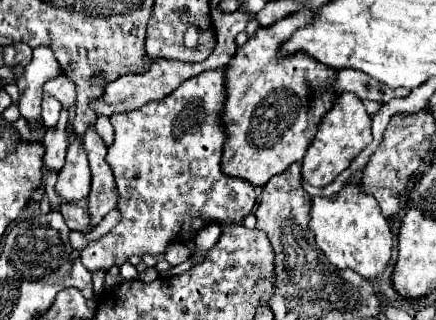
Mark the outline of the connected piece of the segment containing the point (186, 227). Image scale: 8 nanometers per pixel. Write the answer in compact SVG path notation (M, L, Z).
M225 67L209 69L199 77L191 77L191 81L183 81L183 85L179 85L179 89L169 93L163 101L151 101L151 105L143 105L143 109L111 117L115 141L109 145L105 159L115 175L119 191L117 207L121 209L123 219L105 237L91 241L81 251L81 261L89 271L107 271L111 265L123 265L131 255L141 257L143 253L163 253L169 241L193 239L211 223L239 223L255 207L255 187L249 181L225 175L221 167L223 145L227 141L227 133L223 133L223 121L219 121L219 113L223 113L223 101L227 99L227 89L223 89L225 71Z

